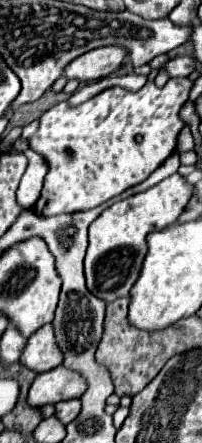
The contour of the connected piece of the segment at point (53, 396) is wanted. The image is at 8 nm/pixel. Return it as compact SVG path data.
M59 365L51 371L39 373L29 389L29 405L43 407L47 403L59 403L65 399L77 399L85 393L85 377Z

